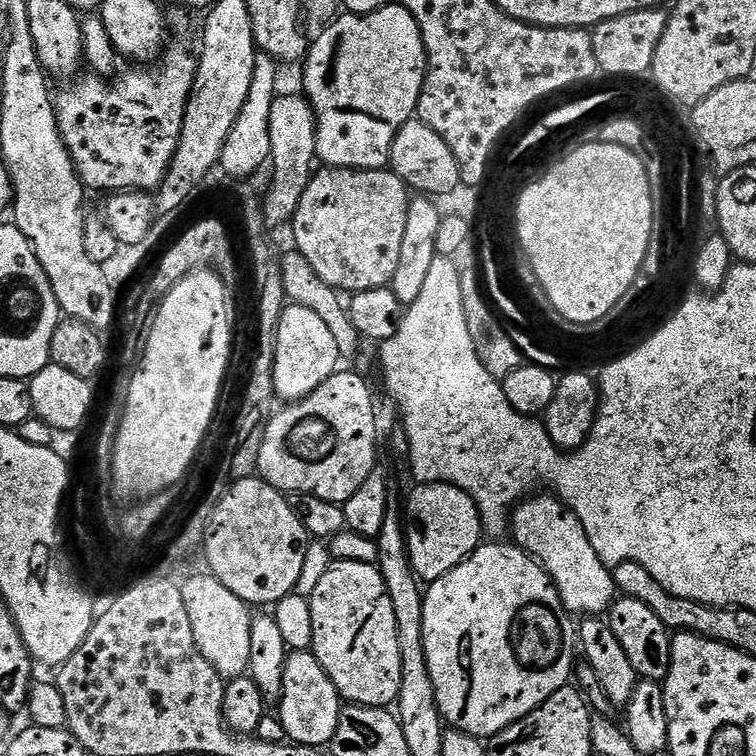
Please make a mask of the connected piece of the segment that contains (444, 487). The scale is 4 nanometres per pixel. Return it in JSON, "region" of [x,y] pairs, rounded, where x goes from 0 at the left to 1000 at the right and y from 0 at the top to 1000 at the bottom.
{"region":[[[557,640],[540,656],[537,708],[540,742],[557,769],[570,770],[595,759],[638,718],[635,676],[630,665],[598,640]]]}

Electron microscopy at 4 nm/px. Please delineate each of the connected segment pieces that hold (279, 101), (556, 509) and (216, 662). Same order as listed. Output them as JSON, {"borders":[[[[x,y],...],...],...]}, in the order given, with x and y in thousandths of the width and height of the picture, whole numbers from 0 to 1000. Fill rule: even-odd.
{"borders":[[[[397,124],[366,126],[357,146],[356,175],[360,205],[357,214],[362,218],[362,233],[357,251],[349,262],[348,283],[352,299],[361,302],[382,295],[393,280],[394,267],[415,231],[418,204],[418,155],[413,140]]],[[[734,653],[714,655],[700,655],[679,672],[675,684],[676,713],[684,725],[693,726],[700,735],[705,735],[720,750],[751,810],[767,817],[803,811],[811,794],[817,788],[810,753],[799,747],[796,738],[791,738],[791,733],[786,733],[786,722],[780,722],[780,712],[775,712],[775,701],[770,696],[770,690],[742,664],[741,657]]],[[[279,759],[249,762],[241,767],[241,796],[246,796],[246,812],[251,812],[251,829],[257,832],[257,849],[267,860],[267,870],[298,897],[311,897],[328,889],[331,876],[331,828],[335,806],[315,786],[304,786],[294,770]]]]}

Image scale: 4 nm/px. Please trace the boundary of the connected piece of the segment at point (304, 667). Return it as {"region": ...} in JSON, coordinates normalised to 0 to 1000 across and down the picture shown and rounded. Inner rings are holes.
{"region":[[[410,860],[382,861],[368,933],[368,946],[381,979],[411,989],[438,985],[447,966],[451,935],[452,927],[447,913],[442,902],[437,902],[437,892],[426,886],[426,876],[421,876],[418,866]]]}

